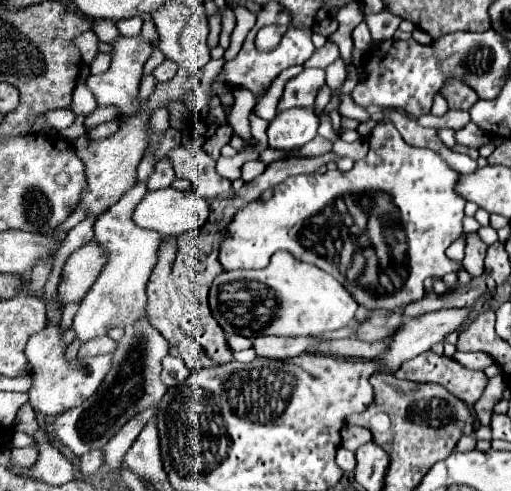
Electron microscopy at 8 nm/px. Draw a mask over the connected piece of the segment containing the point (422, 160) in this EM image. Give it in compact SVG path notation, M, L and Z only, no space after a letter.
M379 123L371 135L369 153L357 161L351 171L319 169L315 173L295 175L279 183L269 201L247 203L227 227L227 239L219 251L221 265L227 271L263 269L275 251L285 249L299 261L331 273L365 309L405 307L425 295L423 281L427 277L461 271L461 263L453 263L445 255L447 247L463 233L467 201L455 191L459 173L451 169L439 153L407 145L393 123Z

